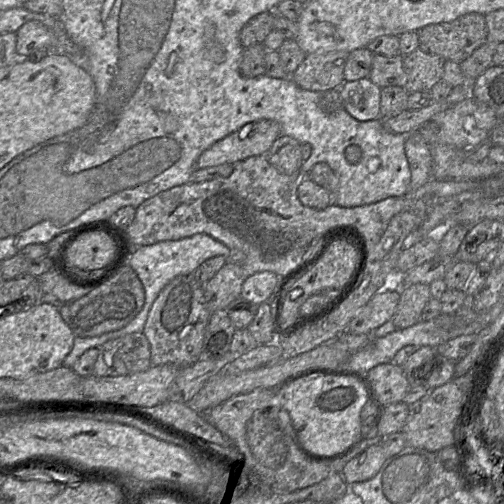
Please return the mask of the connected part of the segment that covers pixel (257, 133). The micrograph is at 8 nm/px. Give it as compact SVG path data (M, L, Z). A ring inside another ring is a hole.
M274 120L252 122L231 133L206 149L196 161L196 169L214 167L226 163L235 164L248 157L264 155L281 135L281 126Z

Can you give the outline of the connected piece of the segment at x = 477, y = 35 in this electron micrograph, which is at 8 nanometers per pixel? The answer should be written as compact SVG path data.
M468 13L450 22L426 25L416 30L418 49L461 63L488 41L484 15Z

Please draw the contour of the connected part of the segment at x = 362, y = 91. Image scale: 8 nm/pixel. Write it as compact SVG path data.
M369 78L355 81L344 81L338 88L342 108L358 121L369 121L380 118L380 91Z

